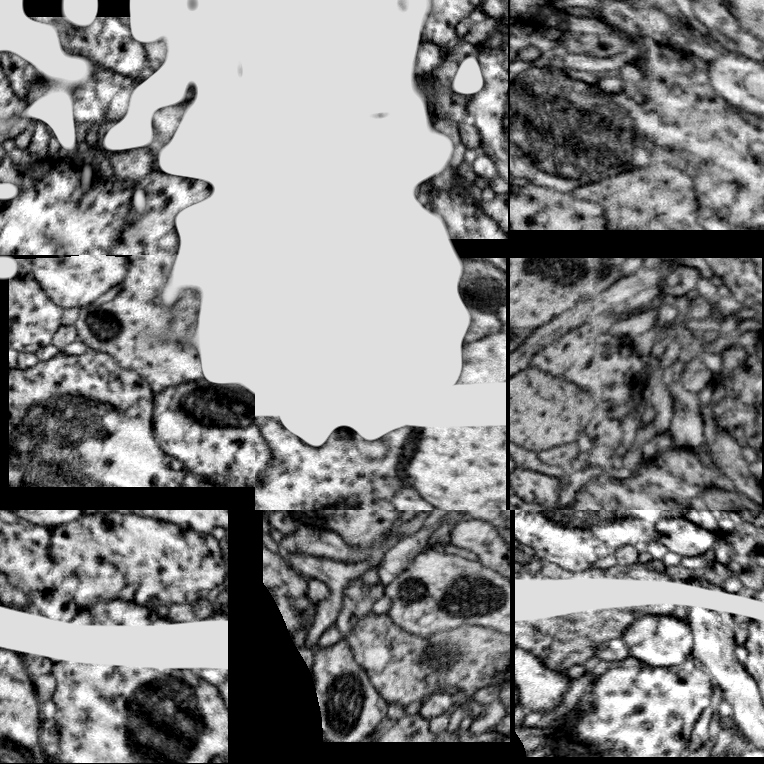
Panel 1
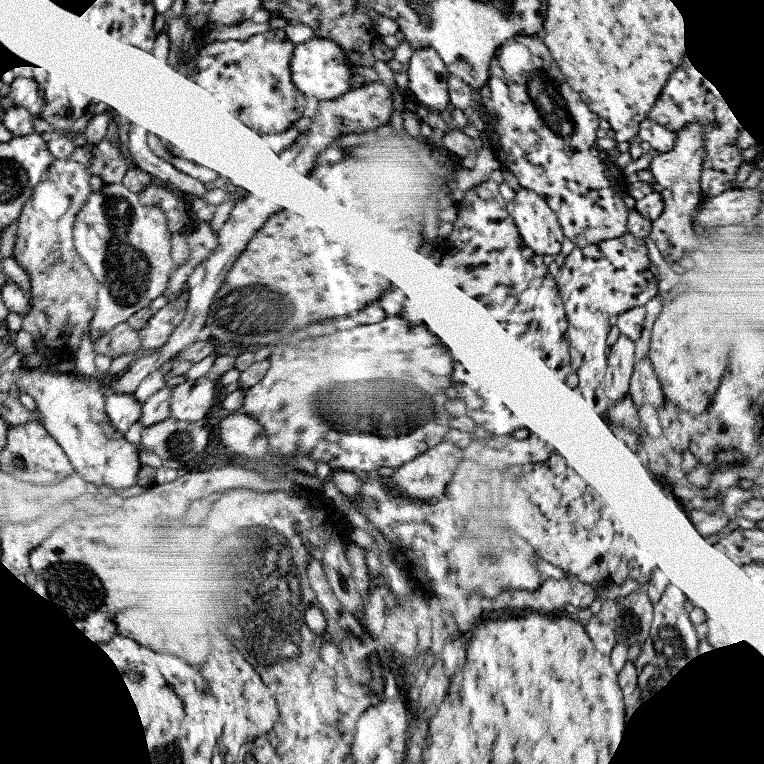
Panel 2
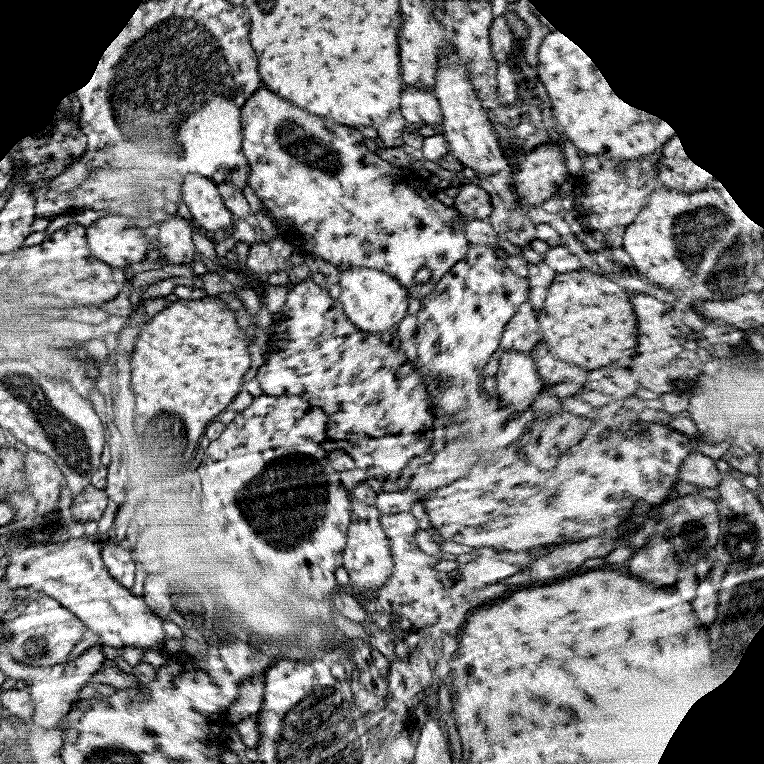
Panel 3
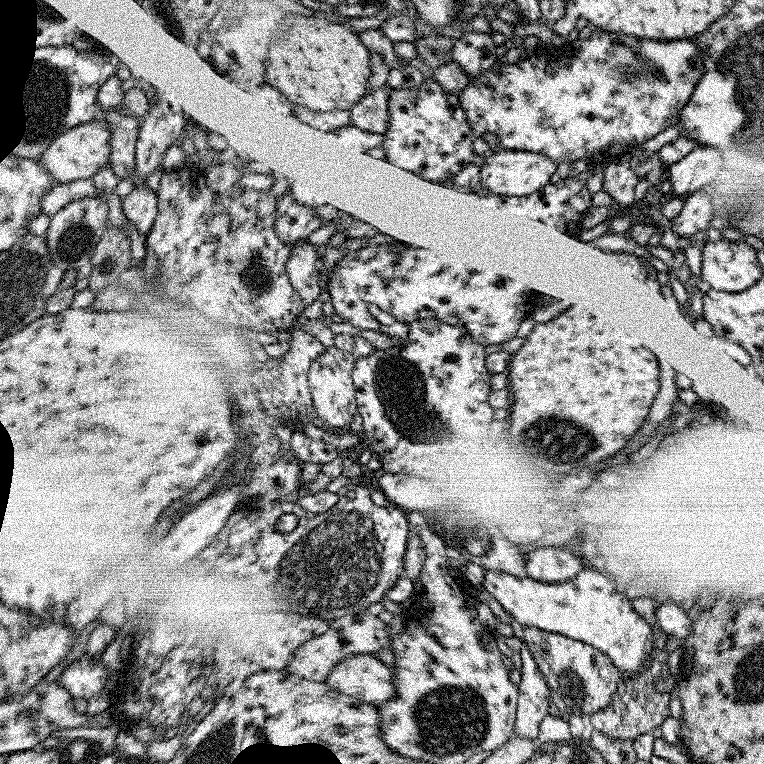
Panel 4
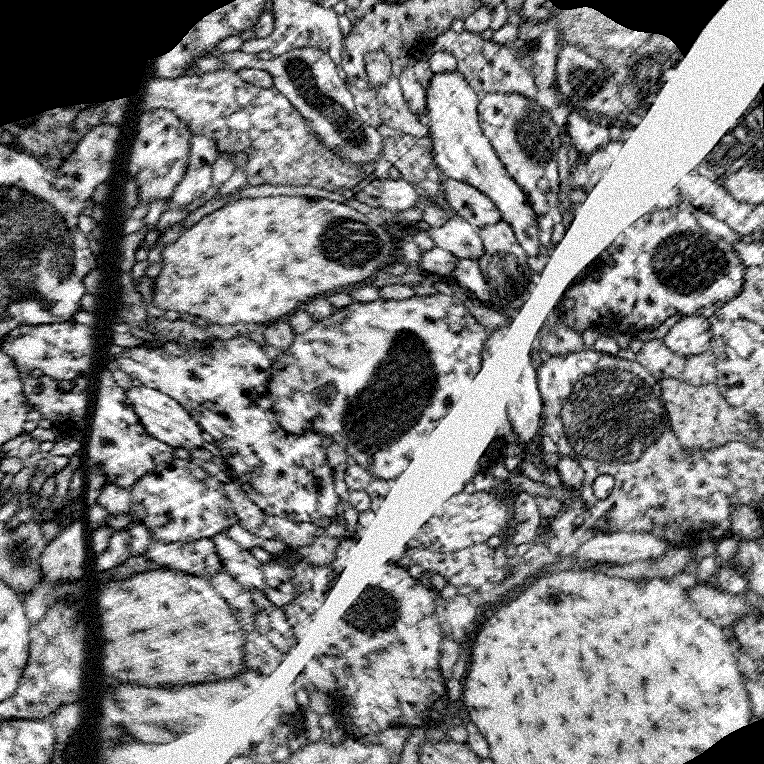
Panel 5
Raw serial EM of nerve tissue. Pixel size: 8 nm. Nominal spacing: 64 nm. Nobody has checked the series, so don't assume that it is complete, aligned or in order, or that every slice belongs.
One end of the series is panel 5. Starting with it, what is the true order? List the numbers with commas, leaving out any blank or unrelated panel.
5, 4, 3, 2, 1

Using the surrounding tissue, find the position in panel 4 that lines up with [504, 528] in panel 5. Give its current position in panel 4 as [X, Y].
[315, 429]

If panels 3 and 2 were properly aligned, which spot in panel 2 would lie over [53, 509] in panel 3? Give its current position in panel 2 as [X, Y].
[73, 328]

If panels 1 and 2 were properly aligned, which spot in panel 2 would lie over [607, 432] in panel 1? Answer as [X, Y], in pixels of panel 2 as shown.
[680, 442]

